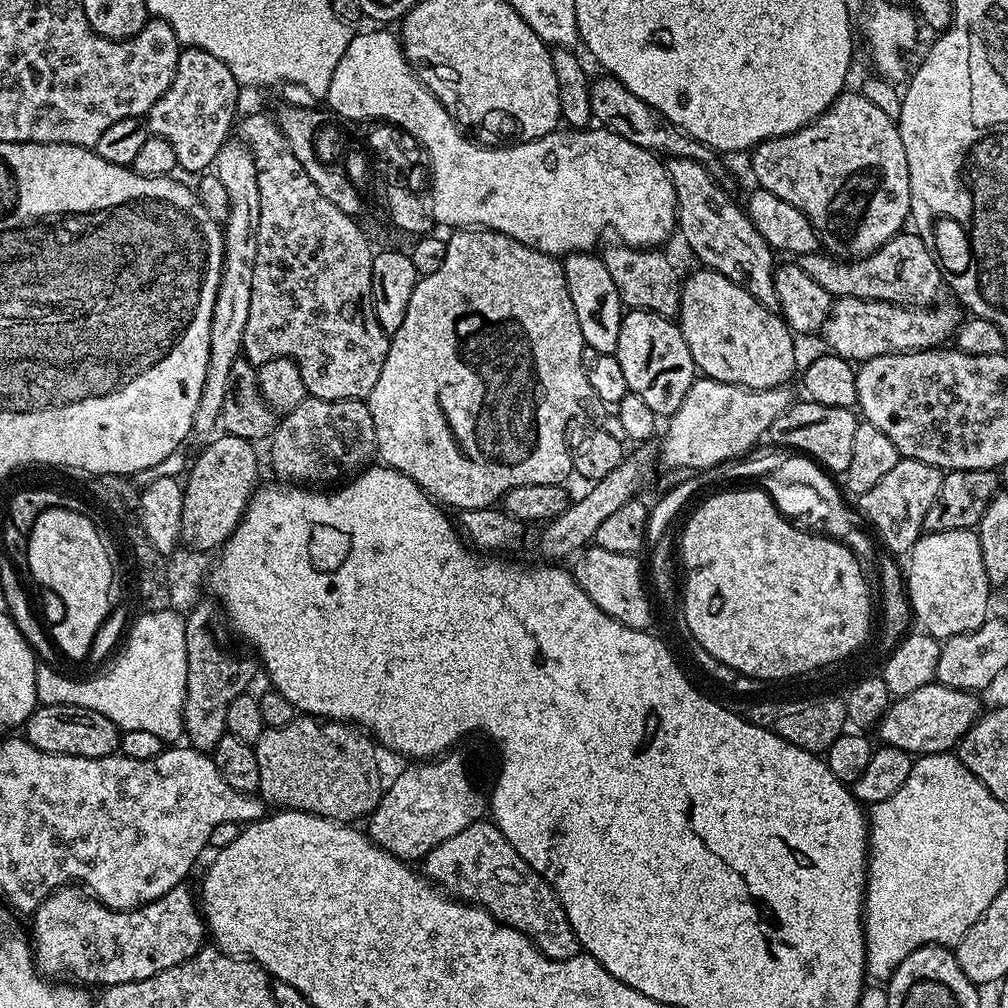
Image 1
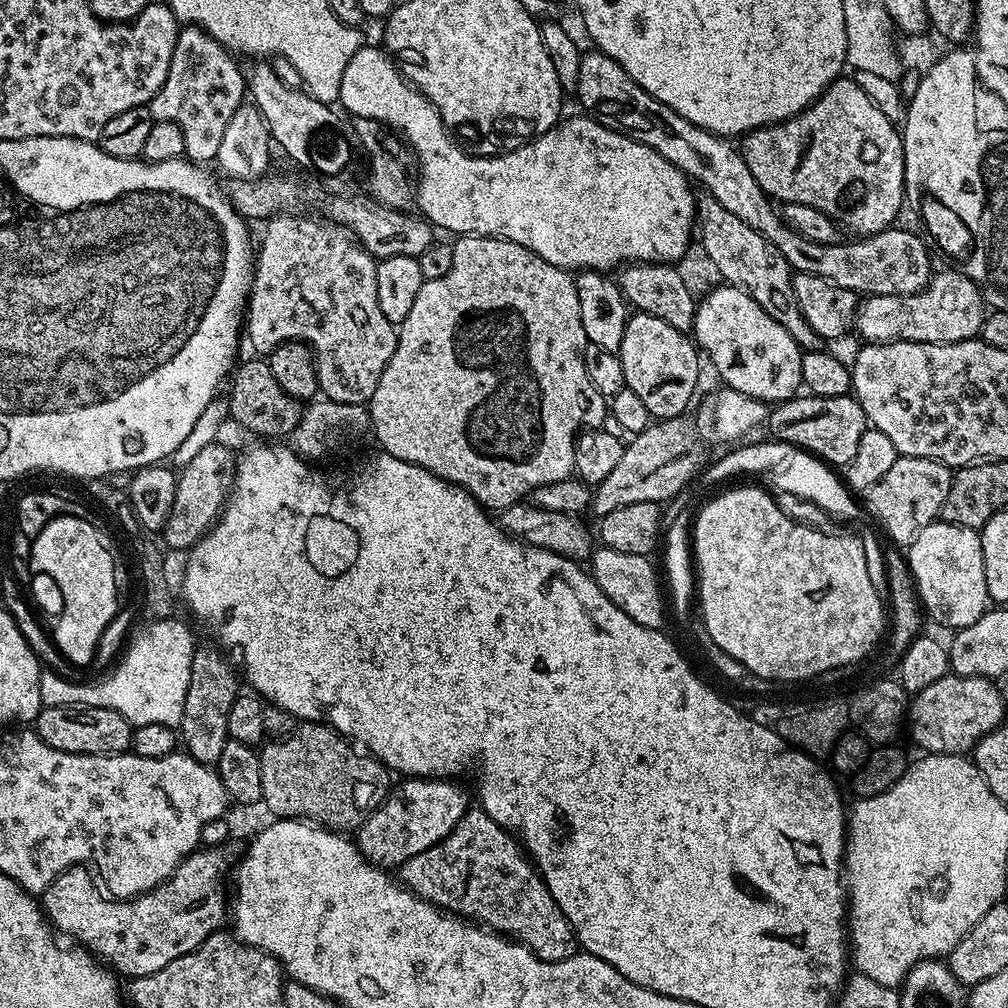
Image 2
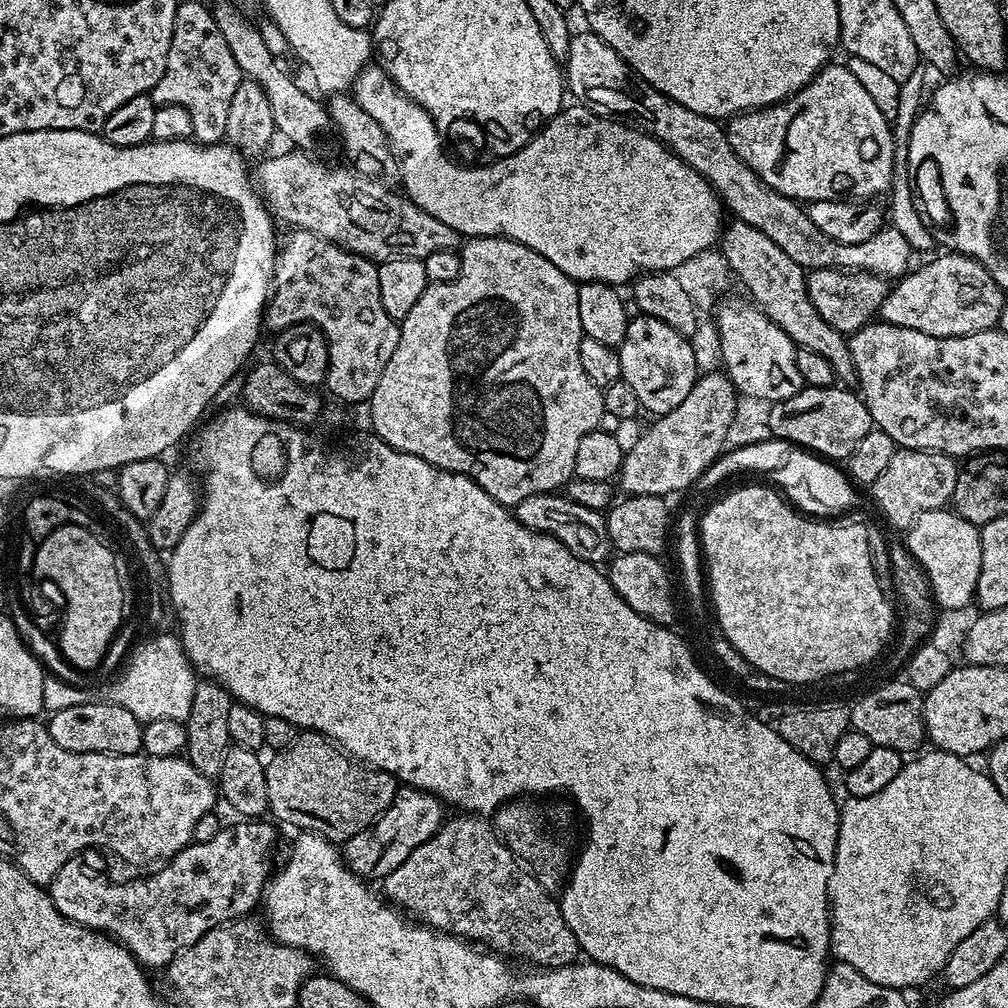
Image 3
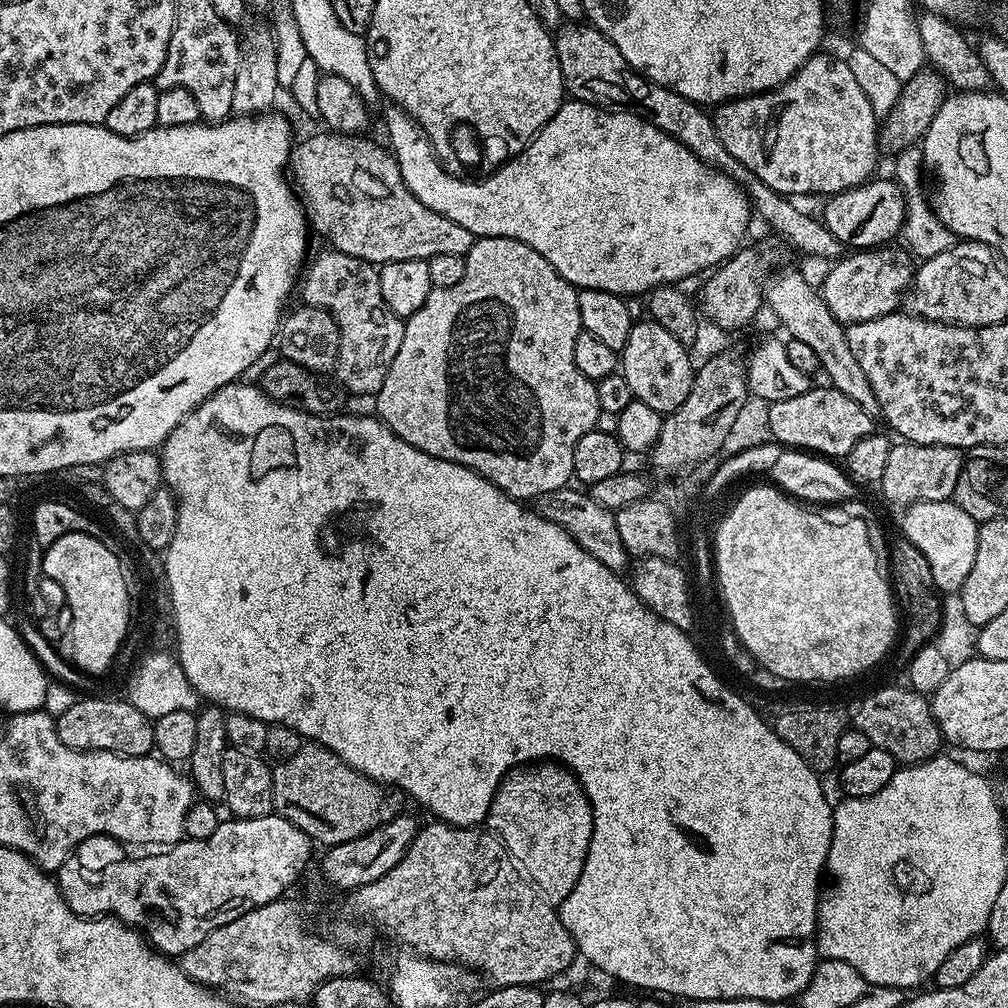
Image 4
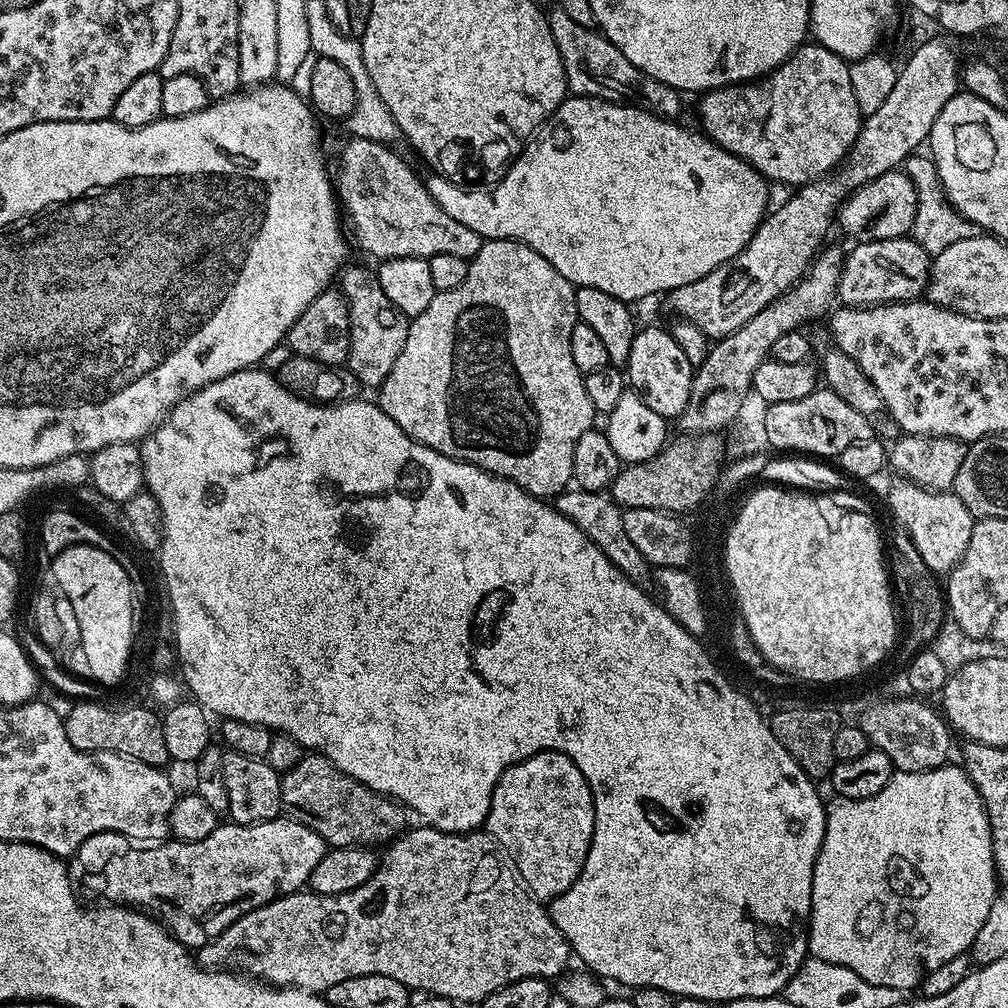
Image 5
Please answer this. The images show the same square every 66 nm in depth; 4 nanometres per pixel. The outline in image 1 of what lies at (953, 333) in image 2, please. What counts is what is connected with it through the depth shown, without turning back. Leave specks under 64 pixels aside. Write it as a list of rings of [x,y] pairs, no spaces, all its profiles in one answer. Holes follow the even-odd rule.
[[[841,296],[833,303],[822,337],[835,355],[853,362],[878,358],[887,352],[924,352],[928,348],[941,347],[947,341],[944,339],[955,333],[962,320],[961,309],[955,303],[939,304],[905,306],[885,300]]]

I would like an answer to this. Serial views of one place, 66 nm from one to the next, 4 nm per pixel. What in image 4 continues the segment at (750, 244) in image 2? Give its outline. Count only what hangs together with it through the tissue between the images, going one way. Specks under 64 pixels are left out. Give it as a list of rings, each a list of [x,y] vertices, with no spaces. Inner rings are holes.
[[[784,272],[771,285],[766,288],[766,304],[772,307],[774,315],[780,319],[780,324],[789,333],[791,339],[798,342],[806,342],[806,346],[814,349],[814,354],[818,354],[823,375],[828,375],[827,383],[831,387],[837,388],[850,402],[858,402],[866,414],[876,418],[880,416],[878,398],[874,398],[874,390],[870,386],[870,378],[858,366],[858,358],[854,358],[854,350],[850,350],[850,342],[845,325],[830,314],[826,306],[823,295],[816,292],[808,285],[808,280],[800,272]]]

